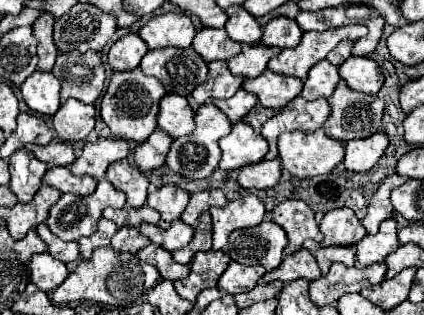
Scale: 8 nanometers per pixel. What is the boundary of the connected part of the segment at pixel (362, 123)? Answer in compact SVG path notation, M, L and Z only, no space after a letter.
M341 80L327 102L331 106L331 116L323 124L327 136L339 142L349 142L353 138L369 138L379 132L383 116L383 100L379 96L351 90Z

